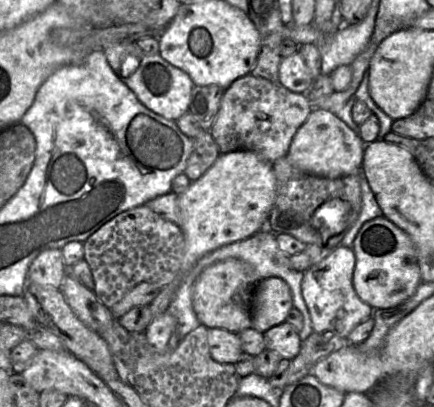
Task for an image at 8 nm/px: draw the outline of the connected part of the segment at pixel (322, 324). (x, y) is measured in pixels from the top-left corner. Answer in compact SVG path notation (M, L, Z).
M339 246L321 262L304 272L301 289L311 317L313 332L333 333L341 339L347 339L357 325L373 316L375 309L363 302L354 289L355 262L352 247Z

